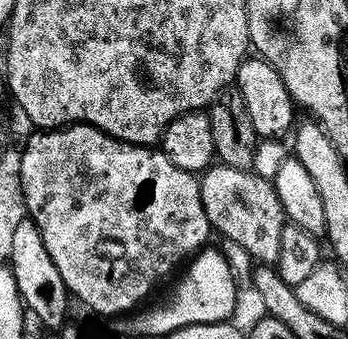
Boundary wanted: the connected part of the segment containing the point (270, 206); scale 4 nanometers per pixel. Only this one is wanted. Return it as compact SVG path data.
M211 165L201 172L198 188L204 213L217 234L219 231L224 238L231 239L235 248L243 247L251 260L259 264L276 263L280 253L281 230L288 224L288 220L271 180L249 170Z

